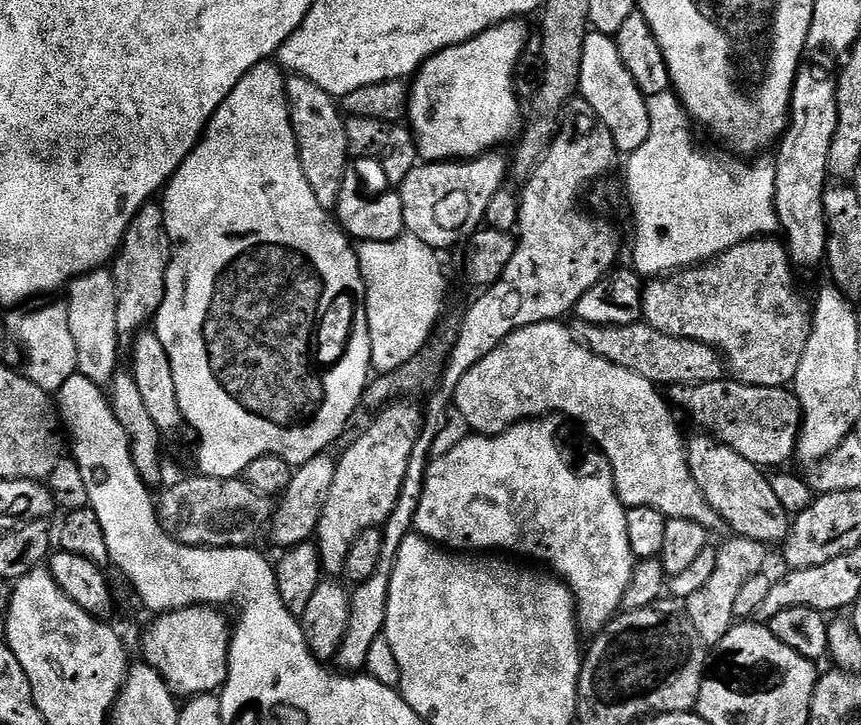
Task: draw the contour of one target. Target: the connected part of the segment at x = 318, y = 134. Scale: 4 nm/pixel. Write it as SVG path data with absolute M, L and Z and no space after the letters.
M292 74L287 77L286 83L292 129L302 170L306 174L306 182L310 182L310 190L314 190L314 198L318 198L318 206L329 210L335 209L344 175L350 170L346 120L342 115L342 109L337 97L326 94L322 86L314 86L310 78Z

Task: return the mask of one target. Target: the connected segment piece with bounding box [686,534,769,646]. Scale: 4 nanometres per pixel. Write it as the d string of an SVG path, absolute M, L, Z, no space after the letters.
M735 534L729 537L724 545L716 548L718 562L714 566L714 575L708 579L706 586L702 586L702 590L698 590L698 594L690 594L686 601L690 622L694 622L694 630L698 630L698 638L702 638L706 646L722 642L732 625L737 623L734 601L750 578L765 571L764 563L768 560L769 549L762 542Z

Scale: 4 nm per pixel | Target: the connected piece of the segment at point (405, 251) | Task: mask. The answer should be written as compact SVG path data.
M407 234L390 242L359 241L355 250L367 288L372 367L377 373L393 372L410 362L410 358L417 356L428 345L434 329L441 323L446 280L437 258L439 255L421 239Z

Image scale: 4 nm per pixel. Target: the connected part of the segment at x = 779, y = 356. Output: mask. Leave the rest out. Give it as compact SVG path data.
M757 238L747 240L730 250L726 250L721 256L715 256L704 264L698 264L695 268L685 268L679 272L665 274L649 279L644 284L644 314L643 319L654 330L662 330L662 334L670 334L678 338L690 338L698 342L706 342L712 348L719 350L726 361L726 372L731 379L746 386L766 386L767 388L788 388L793 383L798 374L798 362L802 362L802 354L806 350L806 342L812 333L812 309L813 305L808 304L806 297L800 293L800 288L796 285L797 273L794 271L792 259L788 256L788 249L779 239Z

